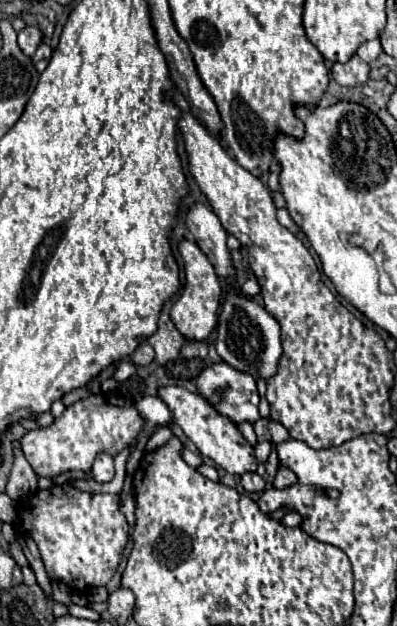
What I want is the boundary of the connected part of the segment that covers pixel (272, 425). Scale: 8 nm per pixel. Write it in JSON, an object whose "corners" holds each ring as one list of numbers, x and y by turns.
{"corners":[[268,419,268,431,272,435,272,443,282,443,282,441,290,439,288,431,282,425,278,425,276,421,270,421,270,419]]}

